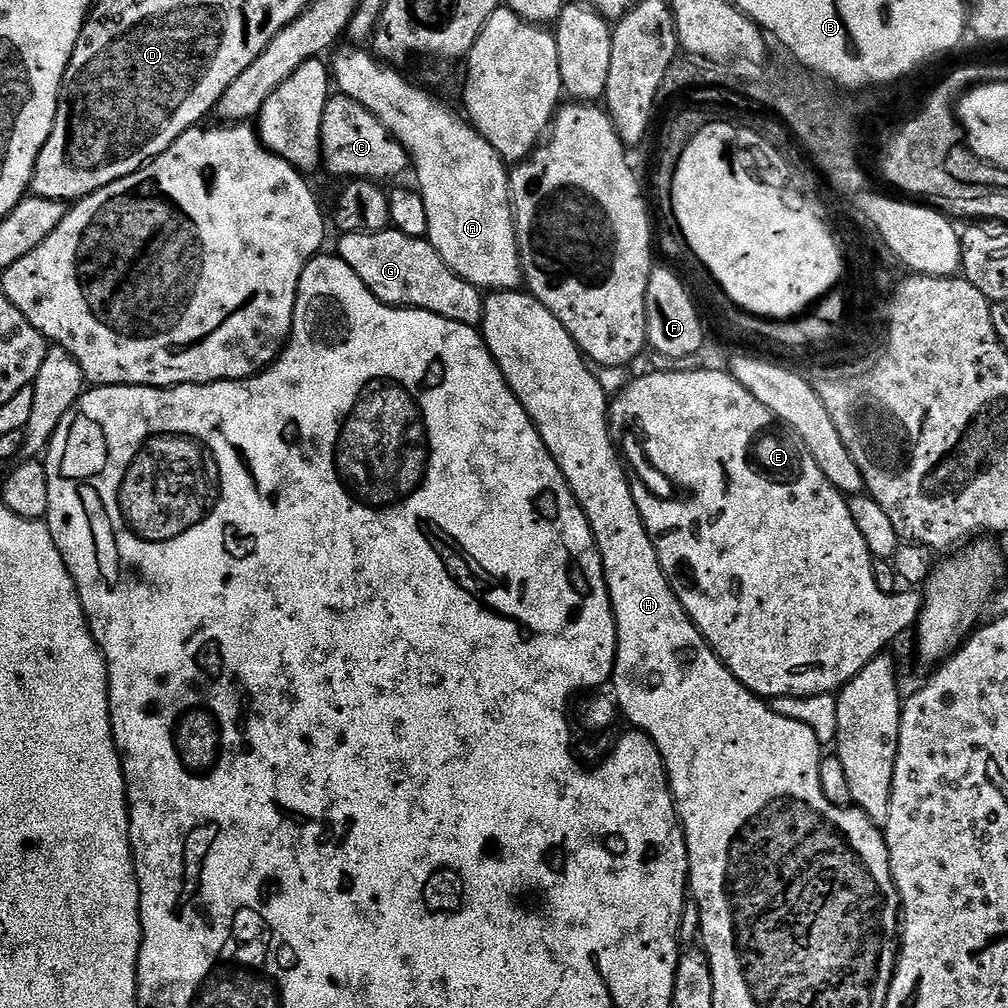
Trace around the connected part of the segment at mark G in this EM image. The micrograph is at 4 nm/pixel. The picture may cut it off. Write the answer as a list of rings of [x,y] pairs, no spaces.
[[[391,226],[381,232],[346,232],[339,237],[334,248],[339,256],[383,304],[394,308],[417,308],[438,314],[450,322],[462,322],[479,329],[484,323],[485,293],[474,287],[466,278],[454,274],[450,266],[423,236],[411,236]]]

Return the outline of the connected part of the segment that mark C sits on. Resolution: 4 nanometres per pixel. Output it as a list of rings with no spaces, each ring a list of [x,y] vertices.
[[[339,94],[329,99],[322,114],[320,155],[323,171],[328,171],[332,176],[344,176],[343,178],[385,182],[384,180],[392,180],[410,168],[408,151],[388,133],[386,126],[382,126],[382,122],[378,122],[378,118],[374,118],[366,106],[354,102],[349,96]]]

